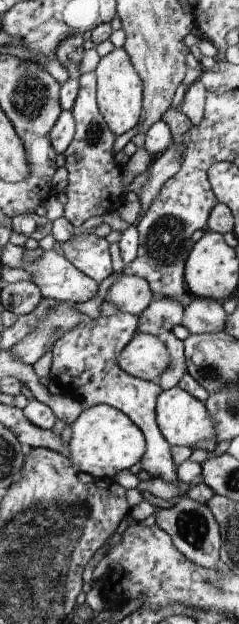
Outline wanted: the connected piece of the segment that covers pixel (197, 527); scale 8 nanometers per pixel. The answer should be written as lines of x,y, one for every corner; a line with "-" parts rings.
181,497
181,501
175,507
163,505
163,510
156,513
156,525
171,535
176,549
184,557
197,566
216,569
222,567
220,561
220,548
222,538
220,528
207,505
199,504
189,497

